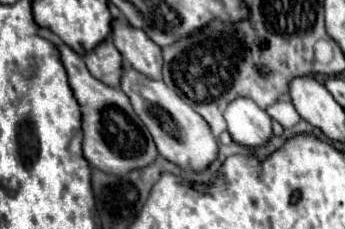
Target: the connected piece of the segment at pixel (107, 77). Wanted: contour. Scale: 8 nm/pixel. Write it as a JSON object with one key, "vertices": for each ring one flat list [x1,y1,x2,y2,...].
{"vertices":[[106,39,102,45,98,45,92,53,84,57,88,71,102,83,110,87,120,87,122,75,124,75,124,59,116,45]]}

